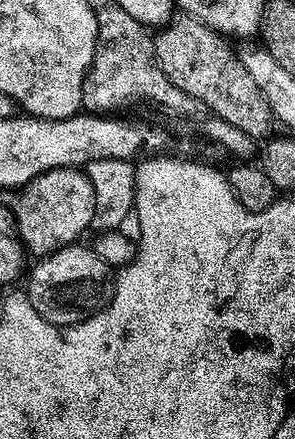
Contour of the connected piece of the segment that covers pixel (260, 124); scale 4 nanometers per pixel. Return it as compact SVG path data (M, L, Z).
M191 17L173 18L155 32L156 63L178 89L209 107L223 123L248 134L252 140L264 141L273 134L274 118L262 90L254 85L239 54L220 32L210 29L202 21Z

